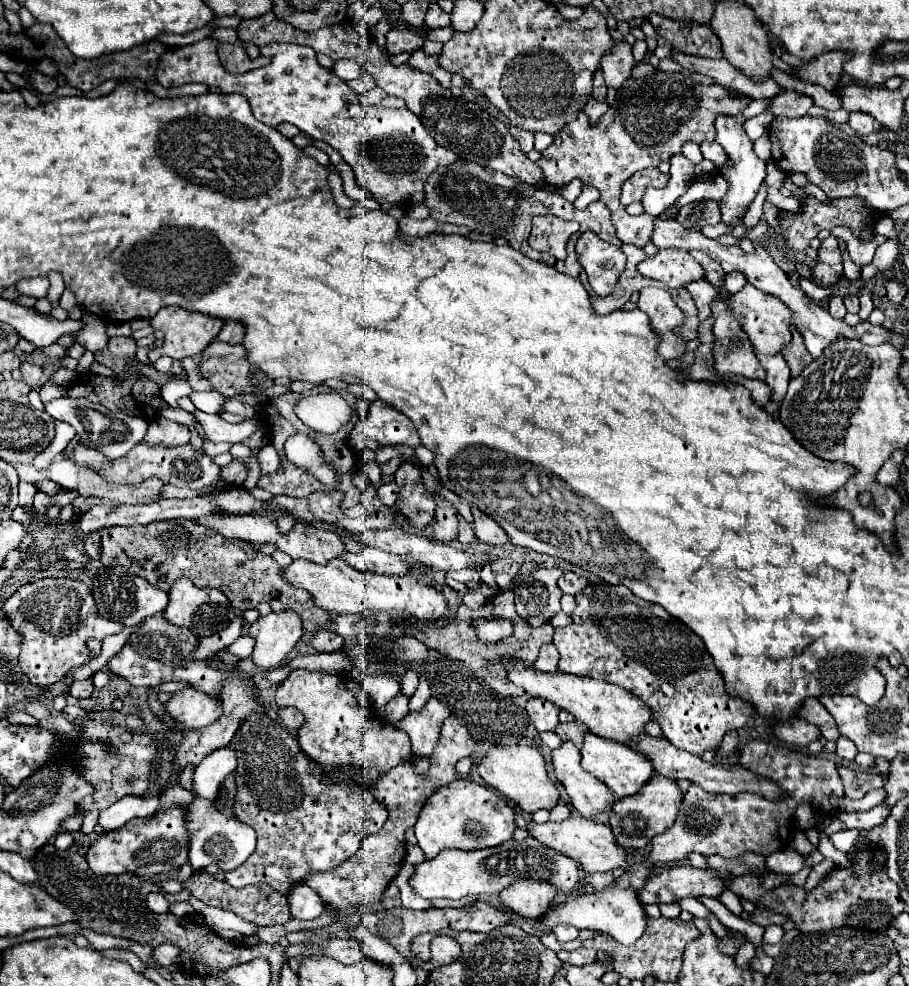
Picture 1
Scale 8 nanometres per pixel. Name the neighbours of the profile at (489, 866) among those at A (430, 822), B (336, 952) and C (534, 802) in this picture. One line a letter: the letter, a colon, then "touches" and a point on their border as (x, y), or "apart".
A: touches (470, 849)
B: apart
C: apart

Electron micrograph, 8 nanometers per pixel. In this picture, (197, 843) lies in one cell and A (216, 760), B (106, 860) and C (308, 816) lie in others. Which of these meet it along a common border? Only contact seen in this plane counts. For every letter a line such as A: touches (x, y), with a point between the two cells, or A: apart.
A: touches (206, 797)
B: touches (187, 847)
C: touches (255, 841)

